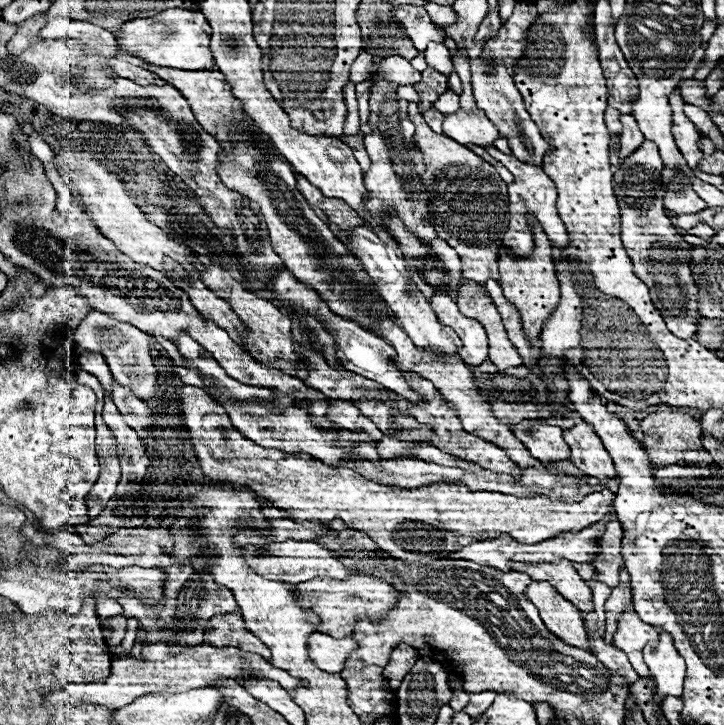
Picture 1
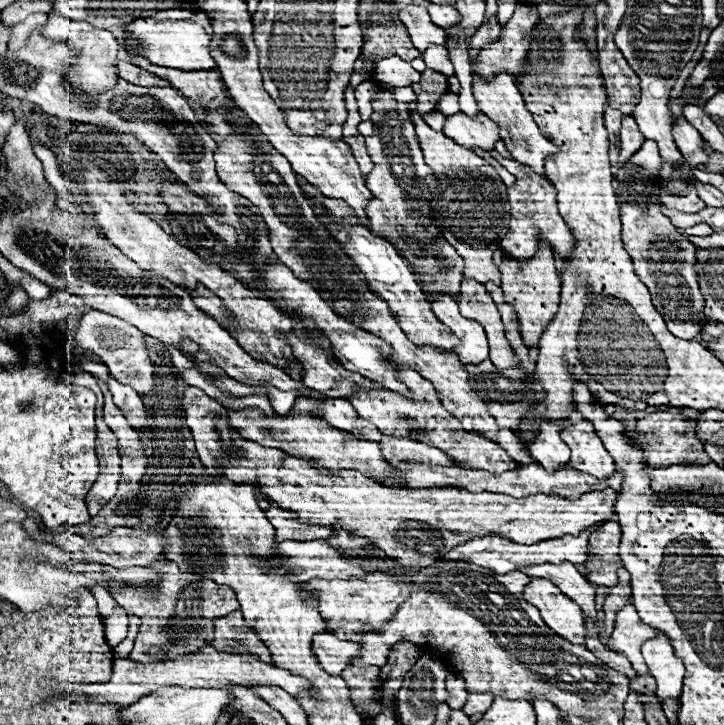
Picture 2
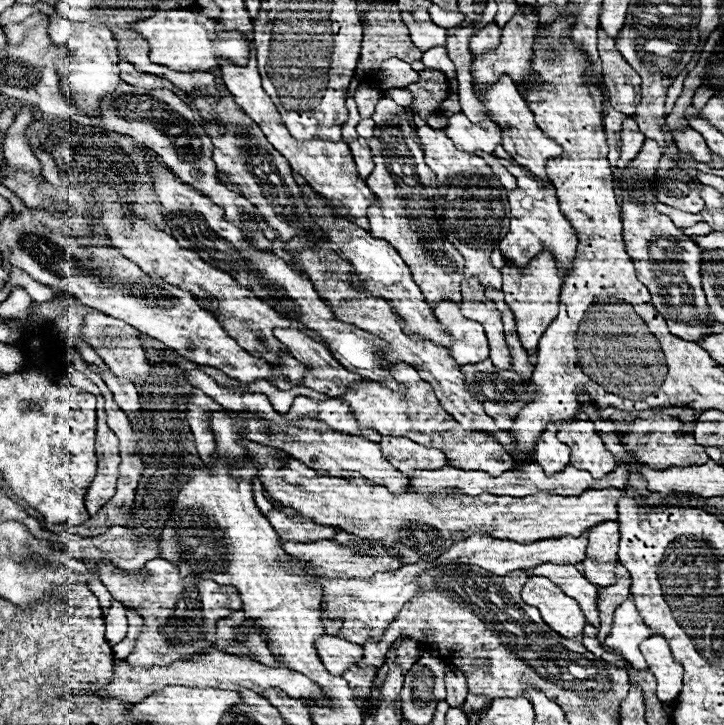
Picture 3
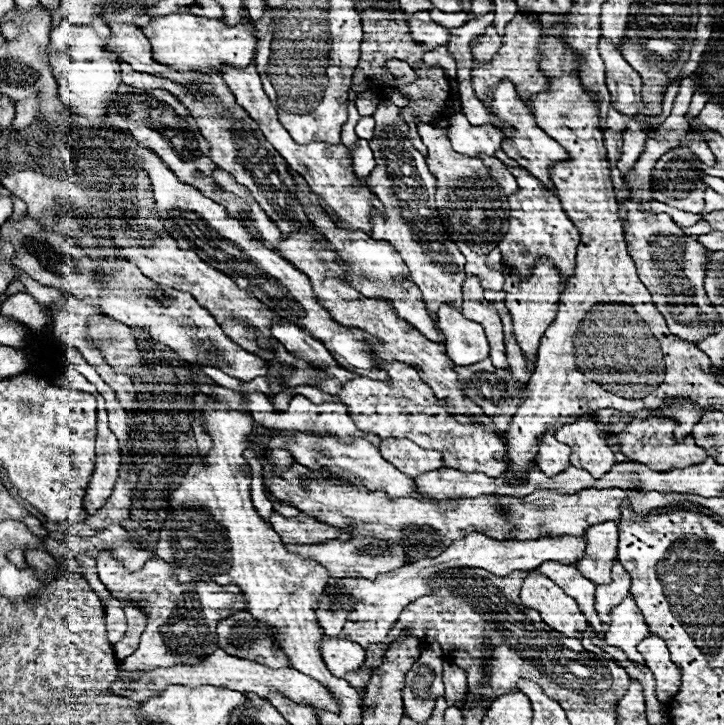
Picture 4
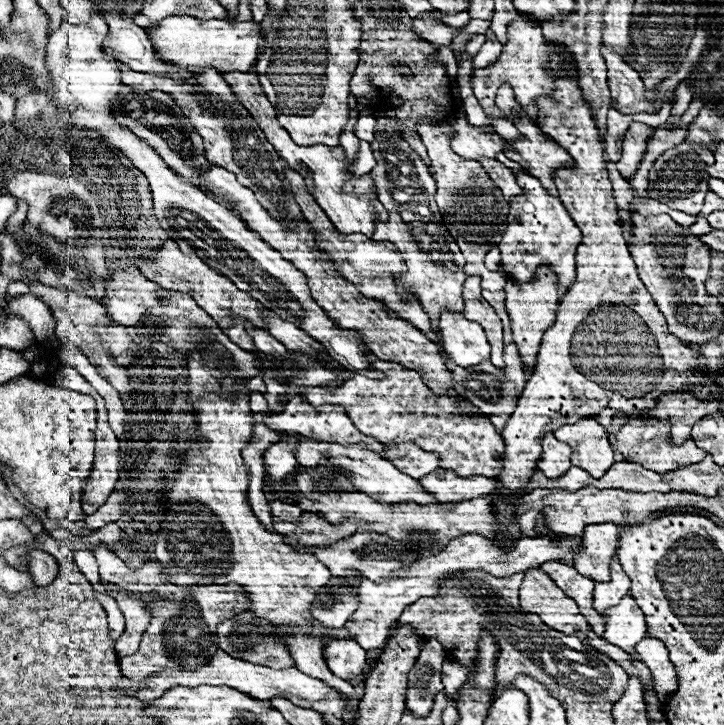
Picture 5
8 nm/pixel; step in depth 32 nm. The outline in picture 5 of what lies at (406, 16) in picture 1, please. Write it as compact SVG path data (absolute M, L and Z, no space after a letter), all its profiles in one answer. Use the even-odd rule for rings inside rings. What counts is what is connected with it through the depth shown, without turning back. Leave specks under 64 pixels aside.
M414 18L414 28L412 28L420 38L432 42L434 46L450 46L452 38L456 36L458 28L446 26L436 18Z

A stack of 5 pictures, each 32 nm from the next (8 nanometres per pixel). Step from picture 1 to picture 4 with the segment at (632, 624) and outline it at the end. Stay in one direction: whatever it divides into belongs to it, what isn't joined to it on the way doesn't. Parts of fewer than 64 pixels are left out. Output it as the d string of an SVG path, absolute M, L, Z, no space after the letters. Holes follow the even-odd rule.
M628 596L616 608L610 610L610 628L604 634L604 640L610 646L618 646L628 654L628 660L636 664L644 664L642 654L636 650L638 642L650 636L650 630L644 622L642 612L638 610L636 602Z

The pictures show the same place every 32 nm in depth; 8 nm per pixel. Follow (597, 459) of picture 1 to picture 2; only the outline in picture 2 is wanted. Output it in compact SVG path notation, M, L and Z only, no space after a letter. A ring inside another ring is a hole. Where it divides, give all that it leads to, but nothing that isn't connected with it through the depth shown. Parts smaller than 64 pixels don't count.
M580 420L562 428L560 438L572 448L570 464L574 464L574 468L590 472L594 478L606 478L614 474L614 460L588 420Z

